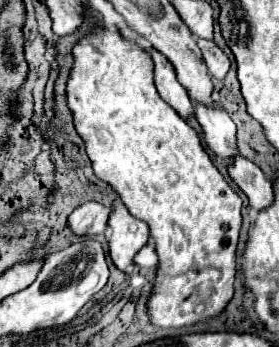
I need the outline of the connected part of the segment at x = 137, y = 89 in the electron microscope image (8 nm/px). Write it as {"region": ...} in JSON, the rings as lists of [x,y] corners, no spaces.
{"region":[[[96,23],[92,31],[74,45],[74,67],[66,93],[76,131],[84,139],[94,173],[116,189],[118,197],[136,219],[150,227],[150,237],[158,253],[154,289],[148,299],[150,321],[162,329],[182,329],[220,317],[234,297],[242,199],[210,161],[198,133],[158,97],[150,55],[136,43]]]}

